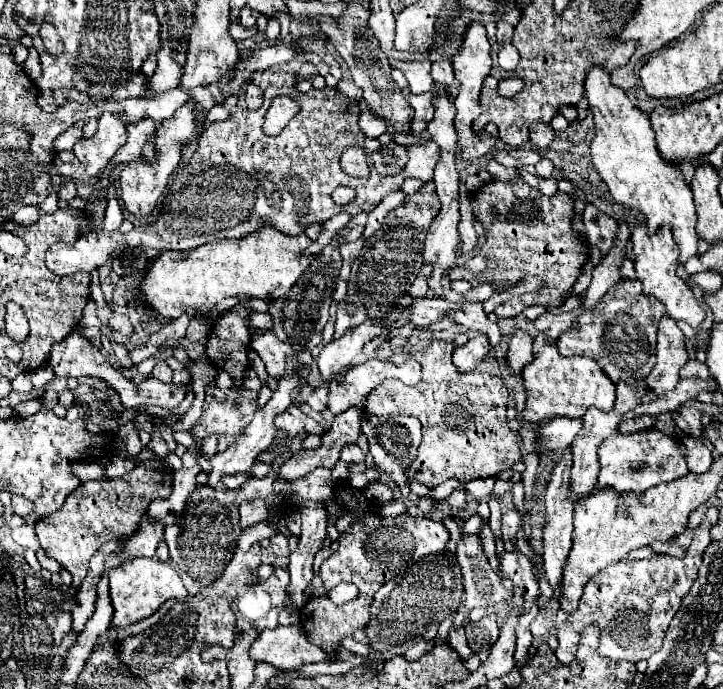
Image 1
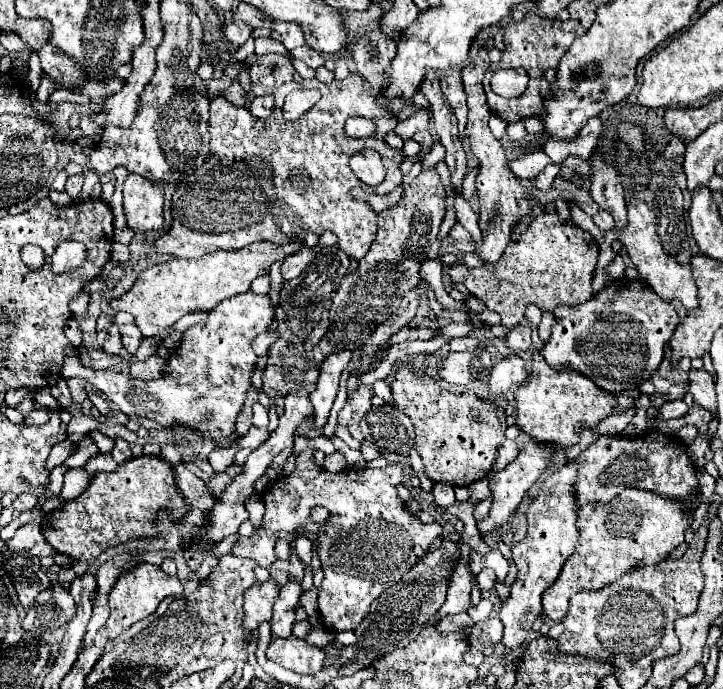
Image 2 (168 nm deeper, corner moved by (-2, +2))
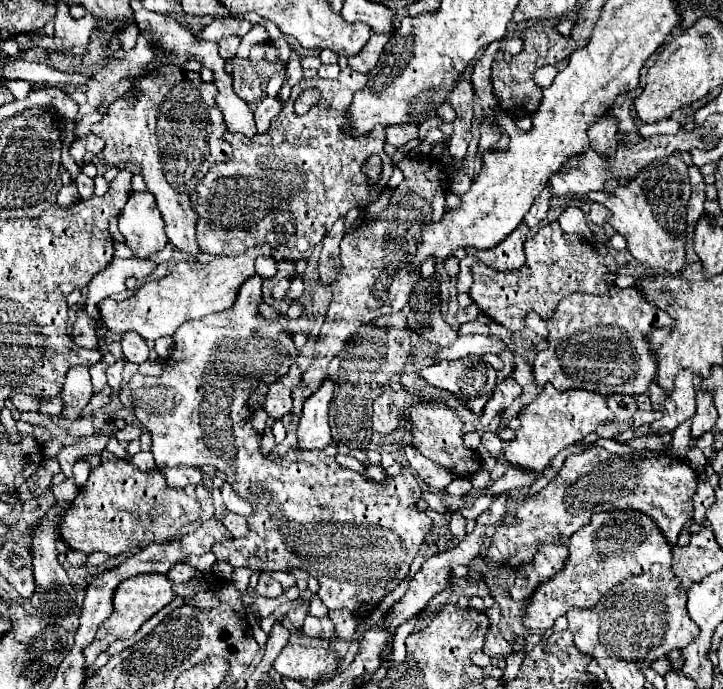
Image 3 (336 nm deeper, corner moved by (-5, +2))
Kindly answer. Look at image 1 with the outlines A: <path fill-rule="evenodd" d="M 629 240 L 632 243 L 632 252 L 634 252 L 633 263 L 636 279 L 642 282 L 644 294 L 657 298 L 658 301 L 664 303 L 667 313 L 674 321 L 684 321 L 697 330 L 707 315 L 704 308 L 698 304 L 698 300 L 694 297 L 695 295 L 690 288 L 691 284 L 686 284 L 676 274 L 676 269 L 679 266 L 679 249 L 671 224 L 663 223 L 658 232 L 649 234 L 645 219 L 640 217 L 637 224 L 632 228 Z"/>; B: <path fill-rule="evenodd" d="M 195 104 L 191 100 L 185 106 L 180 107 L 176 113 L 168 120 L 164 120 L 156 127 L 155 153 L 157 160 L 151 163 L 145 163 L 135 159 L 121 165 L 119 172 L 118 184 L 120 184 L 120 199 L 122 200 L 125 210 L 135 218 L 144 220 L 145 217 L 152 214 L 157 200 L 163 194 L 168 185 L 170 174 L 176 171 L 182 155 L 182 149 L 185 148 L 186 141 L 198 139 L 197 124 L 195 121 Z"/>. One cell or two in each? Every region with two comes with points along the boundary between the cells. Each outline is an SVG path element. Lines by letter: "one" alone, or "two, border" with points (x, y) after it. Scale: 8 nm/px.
A: one
B: one

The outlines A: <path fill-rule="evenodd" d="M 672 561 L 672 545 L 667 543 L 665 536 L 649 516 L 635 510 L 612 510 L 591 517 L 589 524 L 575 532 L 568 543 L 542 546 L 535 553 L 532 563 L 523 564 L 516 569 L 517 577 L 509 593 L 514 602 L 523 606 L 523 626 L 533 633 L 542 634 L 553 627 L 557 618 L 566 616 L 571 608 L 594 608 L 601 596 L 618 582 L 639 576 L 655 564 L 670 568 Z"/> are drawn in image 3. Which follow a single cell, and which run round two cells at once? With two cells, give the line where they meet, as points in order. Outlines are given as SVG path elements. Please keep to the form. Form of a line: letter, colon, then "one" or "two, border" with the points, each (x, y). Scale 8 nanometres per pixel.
A: two, border (568, 543), (567, 555), (562, 566), (537, 585), (523, 606)

